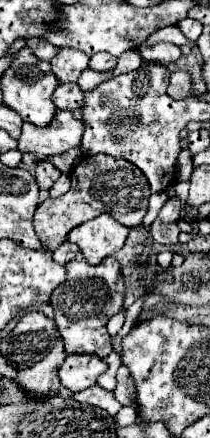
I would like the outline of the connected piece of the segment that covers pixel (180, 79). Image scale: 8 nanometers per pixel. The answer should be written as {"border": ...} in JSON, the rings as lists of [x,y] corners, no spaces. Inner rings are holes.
{"border":[[[175,71],[171,75],[171,85],[169,85],[169,95],[173,99],[187,99],[193,97],[193,81],[187,71]]]}

